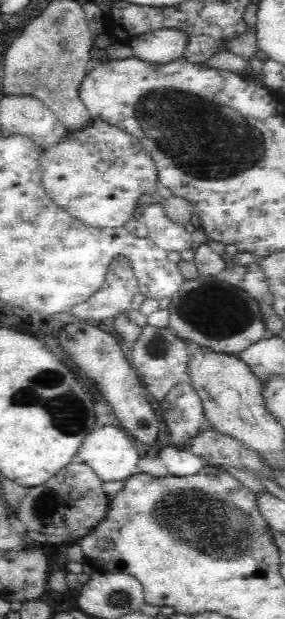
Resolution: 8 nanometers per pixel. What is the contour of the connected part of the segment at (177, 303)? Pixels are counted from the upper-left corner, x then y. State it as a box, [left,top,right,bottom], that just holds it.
[168,275,266,354]

